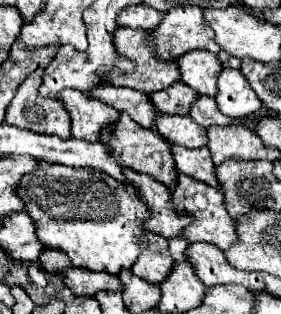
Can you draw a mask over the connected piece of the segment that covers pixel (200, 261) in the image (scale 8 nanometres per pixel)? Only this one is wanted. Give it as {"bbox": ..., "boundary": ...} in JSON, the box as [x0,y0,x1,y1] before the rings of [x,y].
{"bbox":[186,243,264,293],"boundary":[[[190,243],[186,249],[186,257],[188,257],[190,265],[194,267],[196,277],[206,287],[238,283],[238,285],[244,285],[246,289],[254,291],[254,293],[264,289],[264,275],[236,271],[224,259],[224,253],[218,247],[212,247],[210,243]]]}

